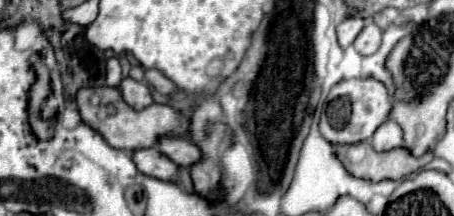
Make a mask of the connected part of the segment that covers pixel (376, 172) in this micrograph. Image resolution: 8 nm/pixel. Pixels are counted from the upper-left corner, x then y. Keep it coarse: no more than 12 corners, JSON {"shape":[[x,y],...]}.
{"shape":[[369,141],[337,145],[355,177],[401,181],[433,159],[403,147],[379,153]]}

